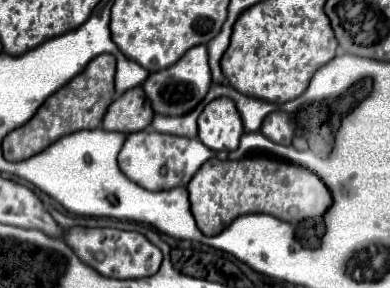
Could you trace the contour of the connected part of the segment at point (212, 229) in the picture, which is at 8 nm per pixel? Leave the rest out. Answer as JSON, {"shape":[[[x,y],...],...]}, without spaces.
{"shape":[[[210,158],[188,182],[188,194],[192,216],[206,236],[216,236],[242,214],[264,212],[284,222],[298,224],[306,218],[322,216],[332,204],[330,190],[314,172],[304,166],[270,158],[244,158],[226,162]]]}

